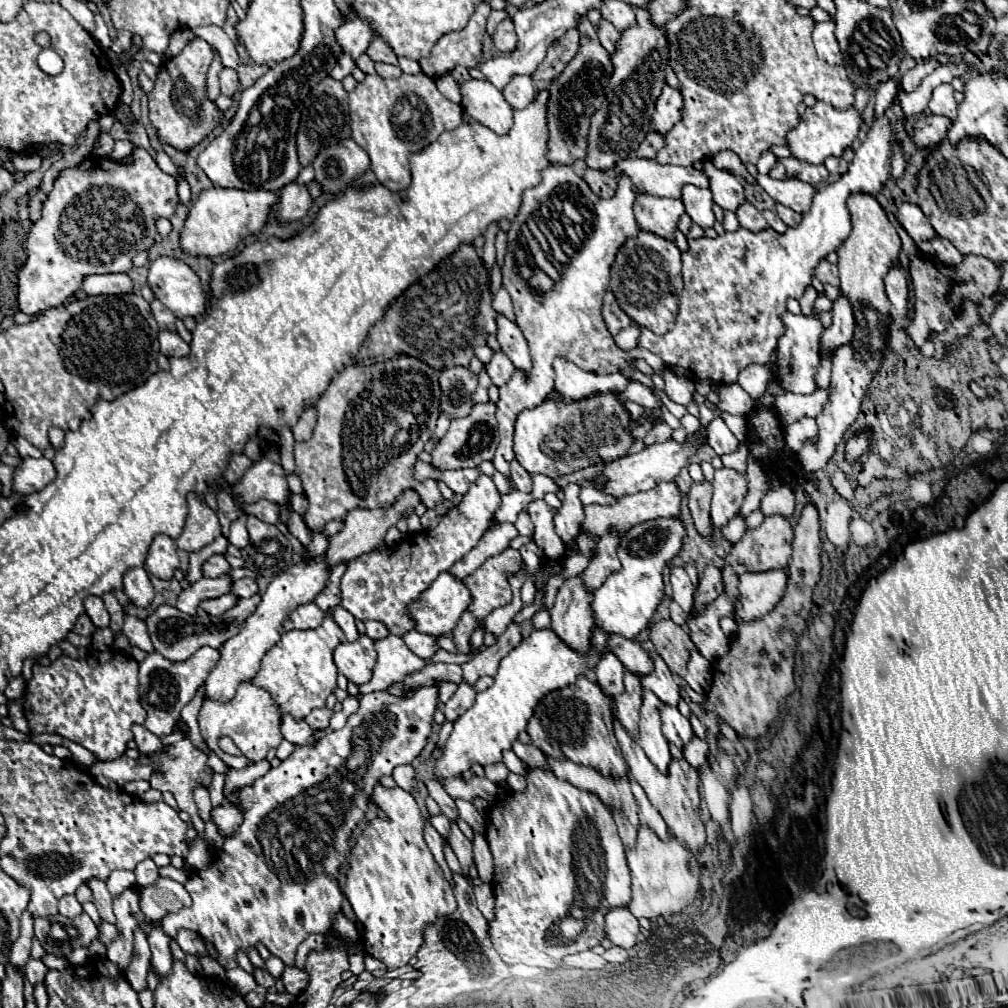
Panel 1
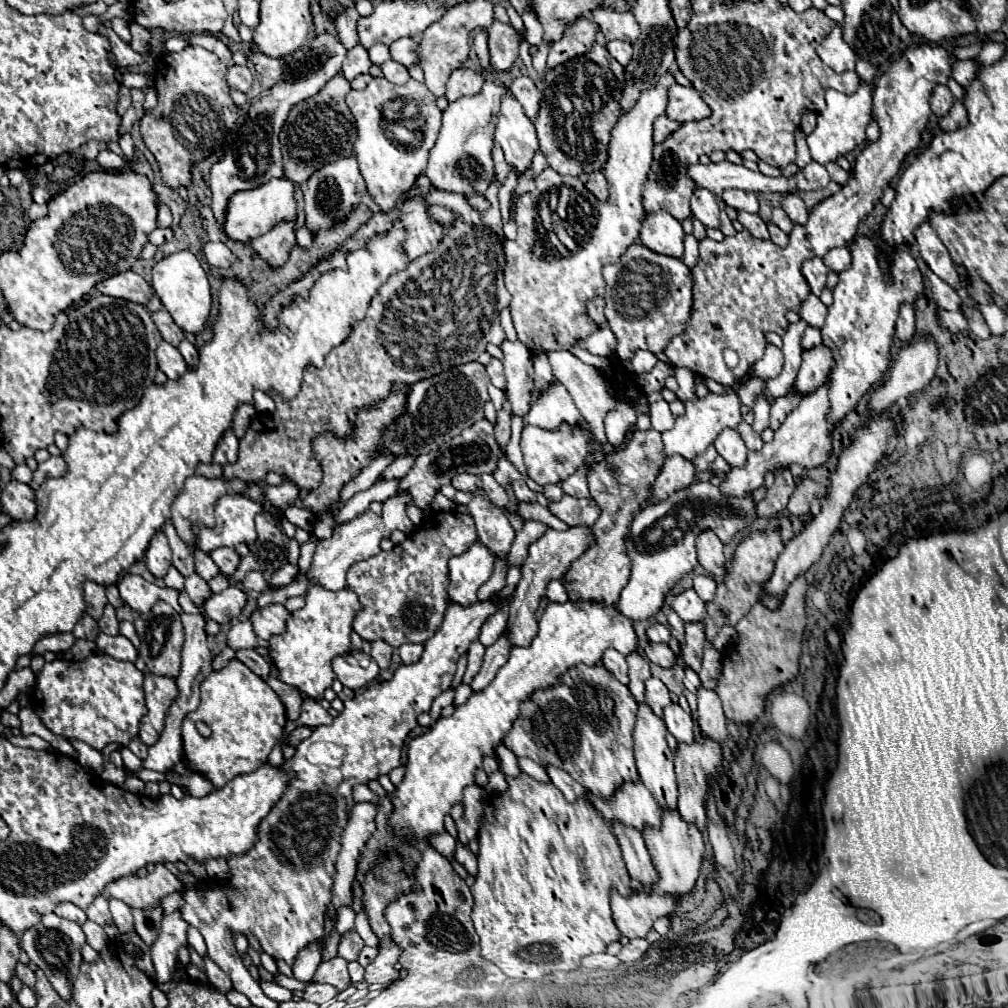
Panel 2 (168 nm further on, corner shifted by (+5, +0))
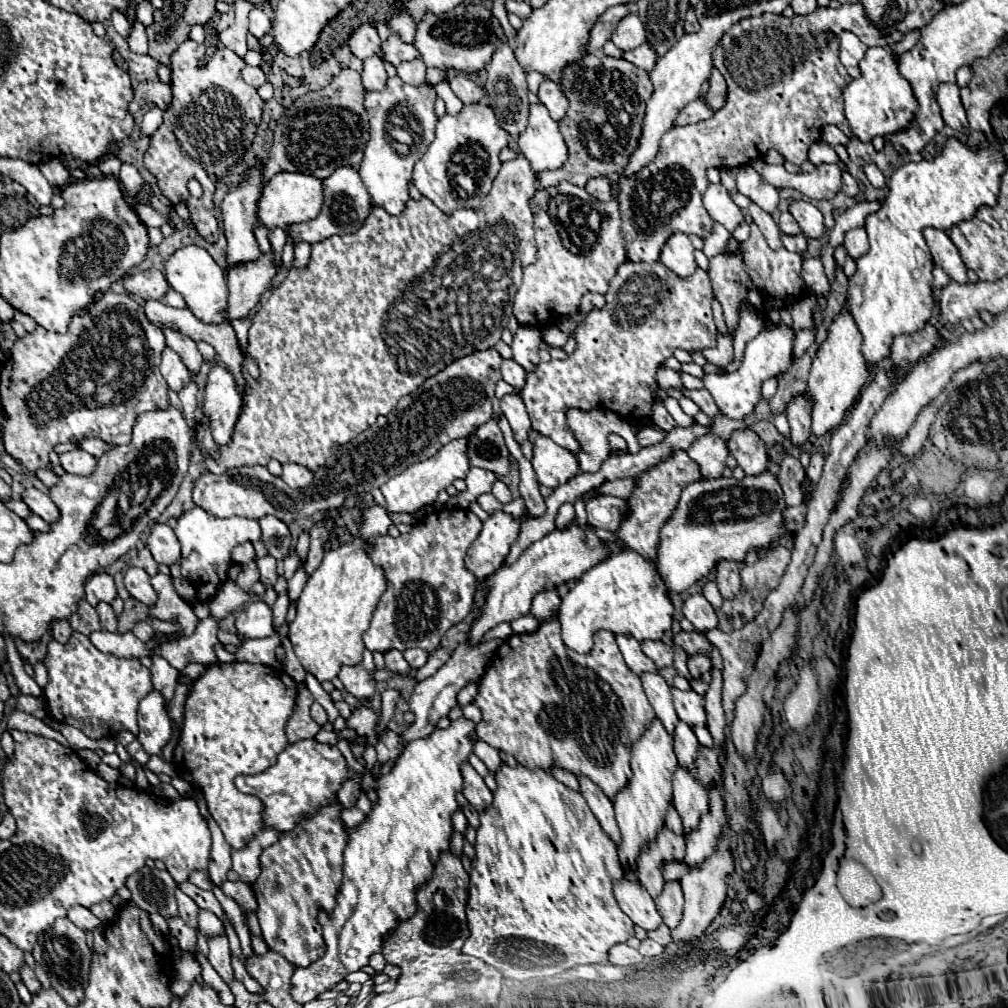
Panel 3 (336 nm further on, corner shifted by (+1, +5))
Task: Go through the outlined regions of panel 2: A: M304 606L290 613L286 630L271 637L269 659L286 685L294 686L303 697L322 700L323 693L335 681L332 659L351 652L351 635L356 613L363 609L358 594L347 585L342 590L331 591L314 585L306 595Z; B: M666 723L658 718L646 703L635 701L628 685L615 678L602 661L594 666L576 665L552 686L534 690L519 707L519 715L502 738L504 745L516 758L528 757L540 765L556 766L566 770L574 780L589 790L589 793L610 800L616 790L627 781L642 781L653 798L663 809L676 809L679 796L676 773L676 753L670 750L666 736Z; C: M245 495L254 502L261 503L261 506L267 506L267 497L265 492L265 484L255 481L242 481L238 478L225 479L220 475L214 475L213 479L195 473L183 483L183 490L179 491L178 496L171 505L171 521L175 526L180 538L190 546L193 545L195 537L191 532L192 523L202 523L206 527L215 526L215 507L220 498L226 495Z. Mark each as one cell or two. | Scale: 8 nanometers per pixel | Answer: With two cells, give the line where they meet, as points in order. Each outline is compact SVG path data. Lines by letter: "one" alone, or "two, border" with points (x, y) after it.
A: one
B: two, border (639, 703), (632, 730), (632, 751), (639, 780)
C: one

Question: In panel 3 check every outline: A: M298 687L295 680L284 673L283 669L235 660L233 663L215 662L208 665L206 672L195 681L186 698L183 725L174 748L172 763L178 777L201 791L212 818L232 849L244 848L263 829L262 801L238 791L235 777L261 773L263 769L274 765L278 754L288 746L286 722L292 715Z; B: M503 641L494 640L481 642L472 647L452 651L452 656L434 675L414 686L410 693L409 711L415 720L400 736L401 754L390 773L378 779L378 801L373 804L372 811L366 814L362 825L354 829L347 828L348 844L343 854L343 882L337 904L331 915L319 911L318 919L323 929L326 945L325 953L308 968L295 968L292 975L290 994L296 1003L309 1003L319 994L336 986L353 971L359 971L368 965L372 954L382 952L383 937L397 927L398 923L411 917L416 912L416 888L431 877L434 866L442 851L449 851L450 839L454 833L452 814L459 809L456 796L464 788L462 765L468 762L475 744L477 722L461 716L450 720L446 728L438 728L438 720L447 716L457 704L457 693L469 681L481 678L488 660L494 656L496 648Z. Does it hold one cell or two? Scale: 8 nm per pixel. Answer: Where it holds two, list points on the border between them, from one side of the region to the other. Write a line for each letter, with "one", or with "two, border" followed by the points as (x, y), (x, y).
A: one
B: two, border (436, 726), (425, 736), (413, 738), (402, 745)

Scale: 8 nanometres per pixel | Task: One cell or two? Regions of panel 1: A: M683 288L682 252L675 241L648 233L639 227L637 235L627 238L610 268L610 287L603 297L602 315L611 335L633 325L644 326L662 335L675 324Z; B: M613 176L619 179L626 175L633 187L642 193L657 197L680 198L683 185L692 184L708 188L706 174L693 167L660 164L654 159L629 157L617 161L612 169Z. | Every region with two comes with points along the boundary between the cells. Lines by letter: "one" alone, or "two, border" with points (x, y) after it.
A: two, border (609, 287), (618, 305), (635, 324)
B: one

